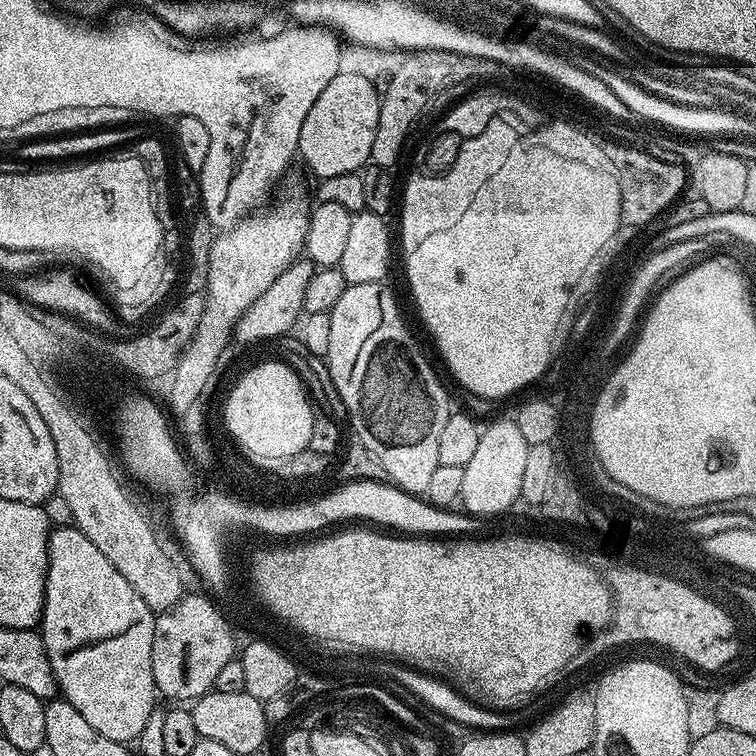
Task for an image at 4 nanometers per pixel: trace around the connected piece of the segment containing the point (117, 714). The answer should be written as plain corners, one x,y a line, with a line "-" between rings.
56,526
49,531
48,534
48,573
44,579
44,612
40,616
38,631
44,640
46,654
48,655
49,664
53,670
53,676
56,679
56,686
59,695
63,699
70,702
70,706
74,706
74,710
78,710
78,714
82,714
82,718
86,718
86,722
90,722
90,726
94,726
94,730
98,730
98,734
102,734
105,738
114,738
114,742
119,744
131,745
133,742
139,741
142,734
142,726
146,726
146,718
150,718
152,712
157,711
158,693
156,691
156,683
154,682
154,674
150,666
150,650
152,649
152,634
154,632
154,622
156,616
150,606
146,606
146,602
142,602
142,597
134,590
134,586
126,582
125,578
114,568
110,559
106,558
89,538
79,531
75,526

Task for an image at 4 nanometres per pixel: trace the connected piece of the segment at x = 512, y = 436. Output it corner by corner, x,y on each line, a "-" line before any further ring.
512,418
496,420
489,428
485,427
481,431
478,446
463,469
459,498
463,511
477,518
496,516
520,500
522,466
526,464
528,445
526,438
522,438
521,432
518,431
515,419

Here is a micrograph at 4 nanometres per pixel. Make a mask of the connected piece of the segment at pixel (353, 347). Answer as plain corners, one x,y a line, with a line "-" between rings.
383,283
349,284
342,298
328,313
330,318
330,346
326,363
328,376
348,411
355,439
361,440
366,448
378,458
384,467
384,476
395,487
405,492
423,494
431,475
440,465
438,458
438,434
446,426
450,414
448,396
440,385
438,377
432,373
424,356
412,345
412,336
404,329
404,320
396,309
390,293

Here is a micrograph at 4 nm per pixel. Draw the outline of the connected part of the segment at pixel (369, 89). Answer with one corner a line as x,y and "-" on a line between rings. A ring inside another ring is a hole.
337,72
326,90
318,94
302,122
298,149
299,159
304,159
305,166
316,175
317,181
360,172
369,163
374,134
378,130
380,97
362,74
342,72

